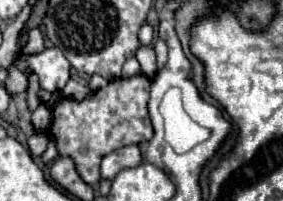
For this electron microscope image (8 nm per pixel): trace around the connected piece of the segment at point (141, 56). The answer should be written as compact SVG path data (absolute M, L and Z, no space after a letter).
M142 46L138 49L135 55L136 59L141 65L144 74L148 78L152 78L157 71L156 66L156 52L151 46Z

